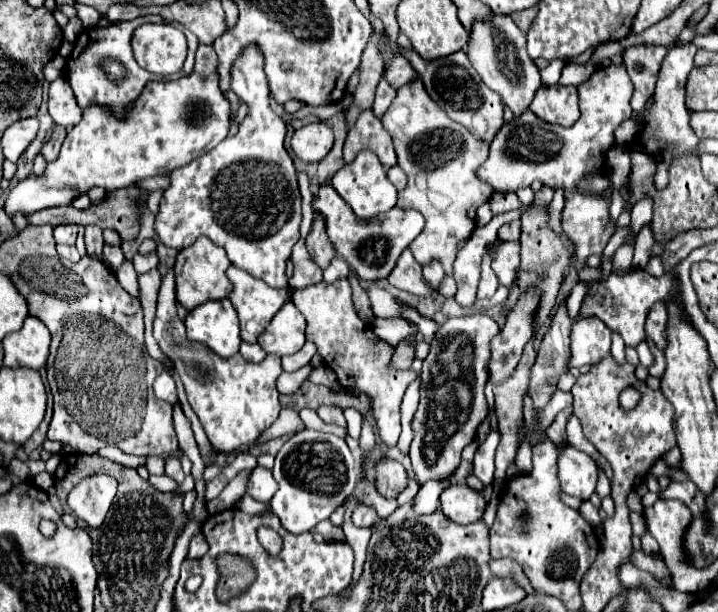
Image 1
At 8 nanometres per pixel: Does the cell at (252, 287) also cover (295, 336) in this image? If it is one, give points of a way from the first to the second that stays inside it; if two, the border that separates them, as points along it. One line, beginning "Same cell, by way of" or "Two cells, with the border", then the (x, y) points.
Two cells, with the border (257, 343), (257, 337), (274, 319), (277, 311), (287, 301), (291, 300)

